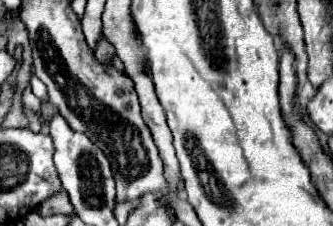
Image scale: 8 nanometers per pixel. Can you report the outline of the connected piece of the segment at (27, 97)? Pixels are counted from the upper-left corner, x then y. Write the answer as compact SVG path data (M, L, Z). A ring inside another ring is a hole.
M28 86L22 93L22 101L25 104L25 107L33 110L35 114L41 118L41 101L33 94L30 86Z

